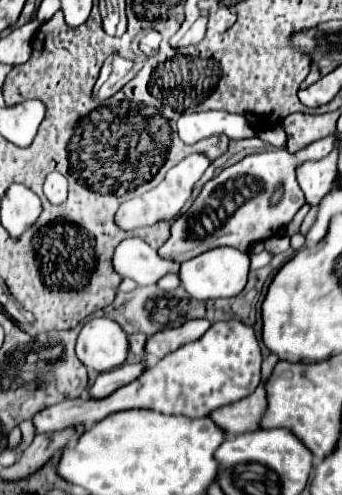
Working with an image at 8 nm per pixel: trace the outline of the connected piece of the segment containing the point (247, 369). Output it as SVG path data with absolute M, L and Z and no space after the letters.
M237 319L231 321L219 321L213 323L211 329L201 335L201 339L195 339L193 343L187 343L185 347L173 351L171 355L165 355L165 359L161 359L159 363L147 367L133 383L117 389L115 393L111 393L107 399L73 399L73 401L63 401L57 403L53 407L47 407L43 411L39 411L33 419L37 433L47 433L47 431L61 431L61 427L73 427L73 425L95 425L101 419L105 419L107 415L121 411L121 409L155 409L167 415L173 413L183 413L189 417L207 417L211 411L215 411L217 407L225 407L229 403L235 403L239 399L249 397L257 385L261 383L261 349L255 337L253 327L239 323Z

